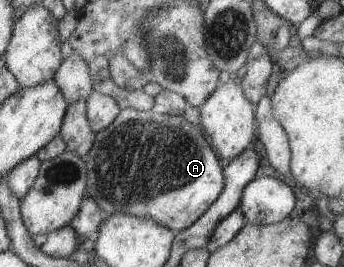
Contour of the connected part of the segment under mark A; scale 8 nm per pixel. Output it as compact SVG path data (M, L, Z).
M123 108L119 115L110 123L104 130L98 131L95 134L96 140L93 142L93 147L83 157L88 167L88 186L87 193L93 197L99 204L99 207L108 215L114 213L128 213L131 215L141 216L144 218L152 219L161 225L167 227L167 229L173 231L181 231L187 229L190 225L193 225L209 209L209 206L221 195L223 186L225 185L223 167L221 167L221 161L219 161L219 155L217 155L215 149L207 138L207 135L203 132L203 129L185 120L183 116L178 113L174 114L160 114L154 110L138 110L133 108Z

